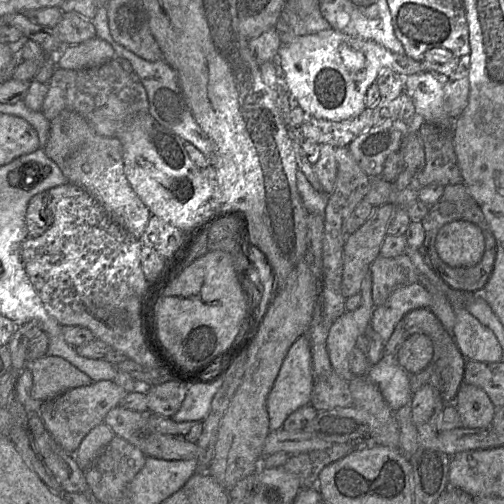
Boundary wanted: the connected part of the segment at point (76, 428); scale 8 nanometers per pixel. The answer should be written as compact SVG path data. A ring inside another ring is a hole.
M111 380L92 381L88 385L63 390L40 403L39 416L54 441L67 453L73 454L86 434L102 423L107 413L118 406L127 392Z

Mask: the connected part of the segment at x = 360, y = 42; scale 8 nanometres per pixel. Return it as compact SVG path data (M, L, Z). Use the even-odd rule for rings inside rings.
M334 32L328 37L306 36L291 45L281 45L278 65L284 72L292 98L306 114L317 119L331 121L349 119L366 108L365 93L368 87L376 81L381 69L388 68L402 75L428 71L428 63L422 59L397 54L375 41L352 38L340 32ZM348 43L351 43L365 56L364 66L359 71L351 71L343 62L342 52L349 50Z

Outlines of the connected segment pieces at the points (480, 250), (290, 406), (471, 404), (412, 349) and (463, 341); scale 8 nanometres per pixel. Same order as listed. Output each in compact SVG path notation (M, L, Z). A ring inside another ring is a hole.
M457 220L442 226L435 238L440 259L450 267L471 267L484 253L484 236L481 229L468 221Z
M303 334L289 348L267 397L266 405L271 431L282 428L292 413L311 402L313 385L309 340L307 334Z
M462 383L454 400L462 427L469 429L489 429L495 406L487 394L479 387Z
M414 333L403 342L398 350L397 359L409 374L415 374L428 367L433 351L432 341L427 335Z
M454 306L455 343L466 360L484 363L500 362L502 348L495 334L482 325L464 306Z

